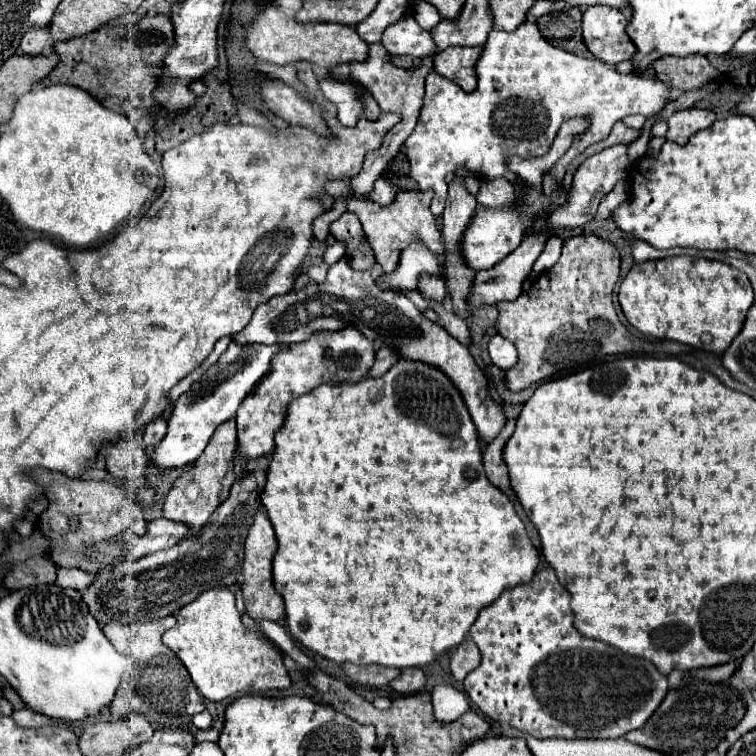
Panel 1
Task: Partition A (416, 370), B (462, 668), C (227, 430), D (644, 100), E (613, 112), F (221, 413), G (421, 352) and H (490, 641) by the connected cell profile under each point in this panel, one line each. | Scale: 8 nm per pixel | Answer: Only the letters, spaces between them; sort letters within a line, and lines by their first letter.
A
B
C
D E
F
G
H

